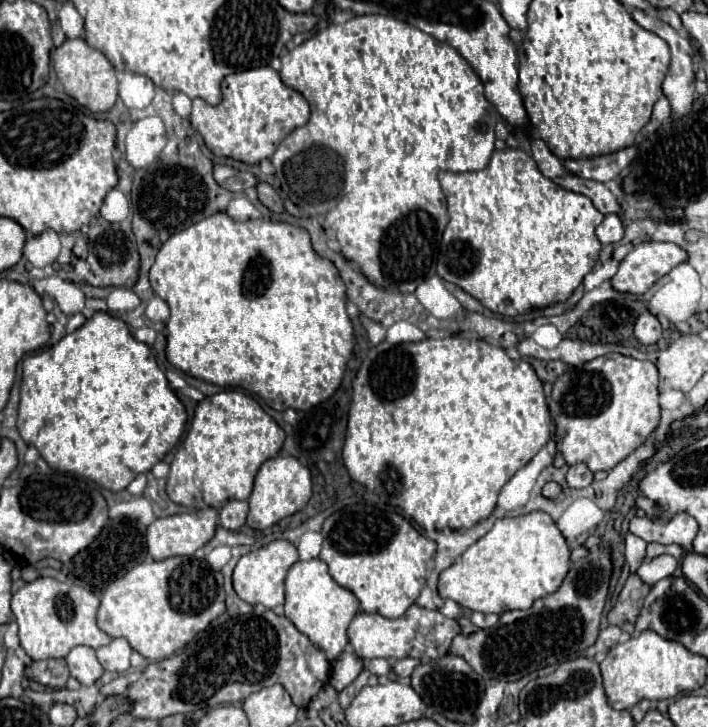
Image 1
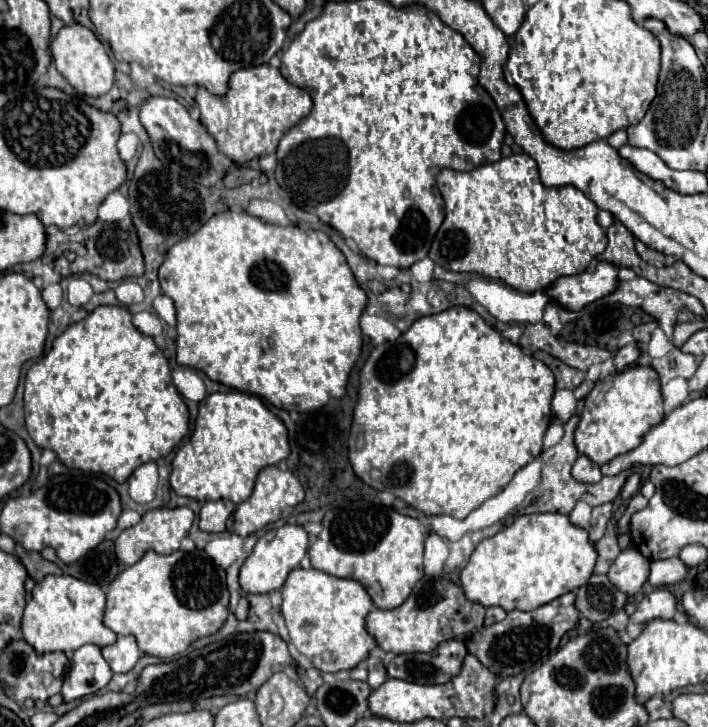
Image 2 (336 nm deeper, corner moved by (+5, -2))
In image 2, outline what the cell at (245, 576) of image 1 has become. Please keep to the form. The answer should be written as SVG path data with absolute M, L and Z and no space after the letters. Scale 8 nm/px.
M284 524L280 528L268 530L254 546L252 554L240 568L240 586L250 594L264 594L272 590L280 590L286 582L286 576L300 566L300 560L306 556L308 550L308 532L302 526Z

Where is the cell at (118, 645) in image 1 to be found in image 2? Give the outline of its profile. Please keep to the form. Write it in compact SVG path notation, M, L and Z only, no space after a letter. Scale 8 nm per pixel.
M118 636L116 642L102 648L102 656L110 664L112 672L128 672L136 666L140 658L140 650L134 636Z

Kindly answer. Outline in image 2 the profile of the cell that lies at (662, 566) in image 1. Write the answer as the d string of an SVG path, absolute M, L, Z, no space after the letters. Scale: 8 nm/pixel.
M636 548L622 550L608 570L610 582L628 596L634 596L642 588L642 584L648 580L648 574L650 560L636 552Z

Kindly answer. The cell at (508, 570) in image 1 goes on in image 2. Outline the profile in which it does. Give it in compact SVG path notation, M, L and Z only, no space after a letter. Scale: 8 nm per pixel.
M532 514L518 516L510 526L494 534L492 538L482 540L474 554L470 556L466 568L460 572L460 584L466 592L466 598L472 602L480 602L482 606L502 606L506 612L518 610L534 610L544 606L558 596L572 592L588 582L596 566L596 548L590 544L588 532L580 526L574 526L566 514Z

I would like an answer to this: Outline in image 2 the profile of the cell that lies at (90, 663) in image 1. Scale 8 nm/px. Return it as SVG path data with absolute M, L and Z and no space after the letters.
M84 644L74 652L70 662L68 676L60 690L64 702L72 702L102 690L112 678L108 662L102 658L102 652L94 644Z

